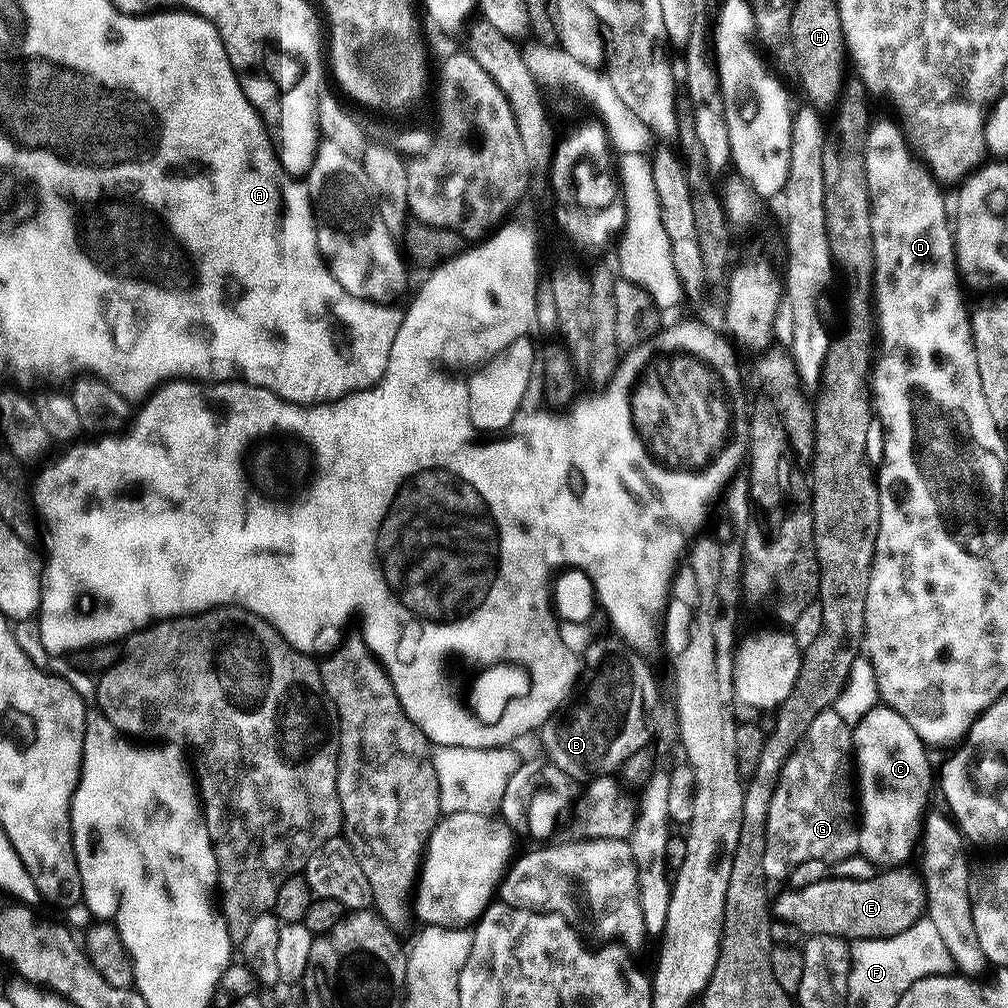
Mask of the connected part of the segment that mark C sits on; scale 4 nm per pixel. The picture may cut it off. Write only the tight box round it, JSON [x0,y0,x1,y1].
[852,704,934,866]

